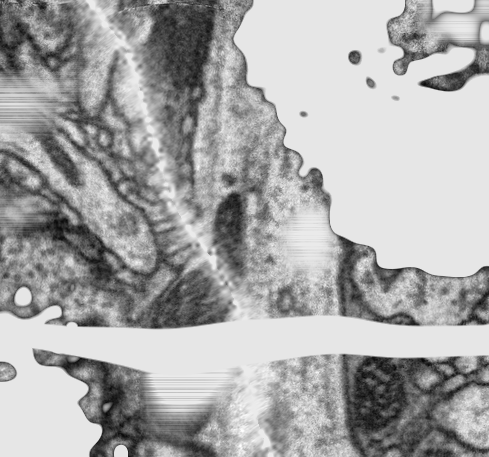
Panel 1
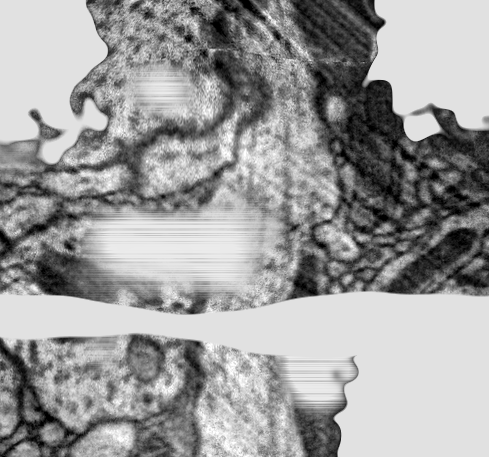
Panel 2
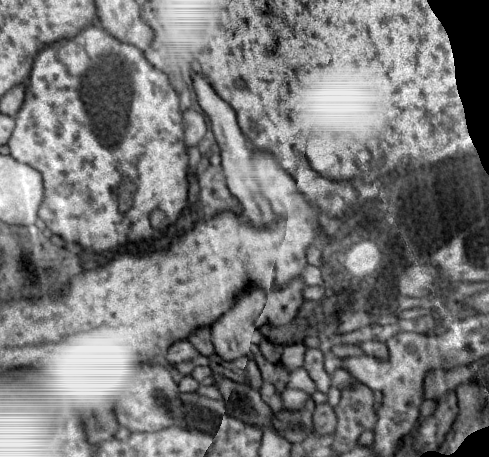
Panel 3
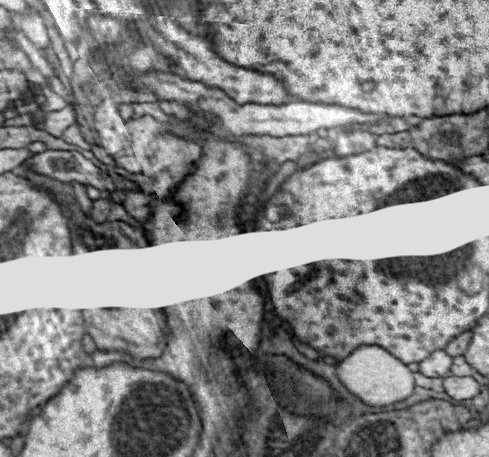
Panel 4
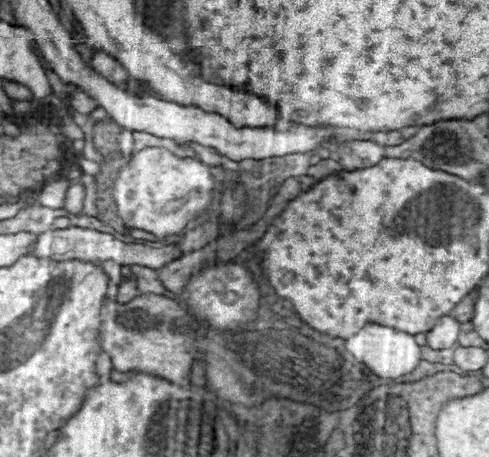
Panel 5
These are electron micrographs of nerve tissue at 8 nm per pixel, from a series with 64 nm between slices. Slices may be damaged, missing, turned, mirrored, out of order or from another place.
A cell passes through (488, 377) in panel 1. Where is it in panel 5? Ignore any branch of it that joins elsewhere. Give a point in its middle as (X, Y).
(467, 360)

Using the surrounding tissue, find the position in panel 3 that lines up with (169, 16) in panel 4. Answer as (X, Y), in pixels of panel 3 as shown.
(392, 216)

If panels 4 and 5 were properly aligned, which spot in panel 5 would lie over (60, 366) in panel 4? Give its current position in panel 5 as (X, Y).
(81, 388)

